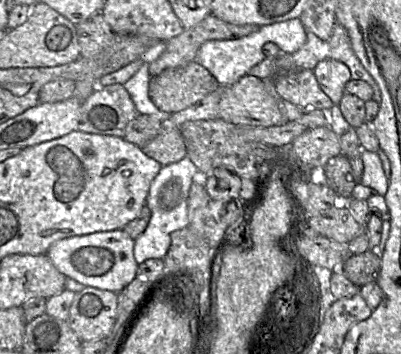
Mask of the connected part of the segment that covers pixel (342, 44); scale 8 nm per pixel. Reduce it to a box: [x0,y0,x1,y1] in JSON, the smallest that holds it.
[291,23,381,103]

